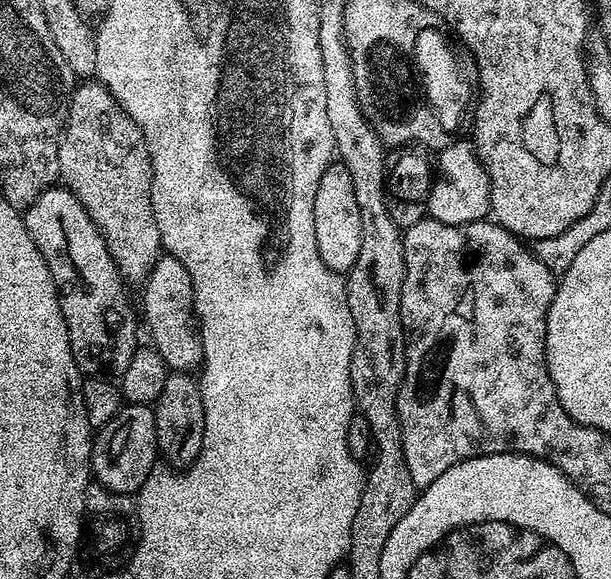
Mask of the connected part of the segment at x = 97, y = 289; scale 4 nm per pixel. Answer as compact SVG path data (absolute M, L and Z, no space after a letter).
M62 185L53 186L45 193L41 193L37 201L33 201L25 208L22 216L25 229L29 229L33 245L37 245L41 257L45 257L45 265L49 265L49 273L59 290L59 306L65 317L65 325L69 329L73 357L80 372L95 377L100 373L115 371L115 375L121 377L125 369L129 369L129 361L133 361L135 356L140 320L137 318L136 304L134 307L130 297L127 296L128 284L120 275L97 225L93 225L89 213L85 213L81 201L77 201L75 194Z

